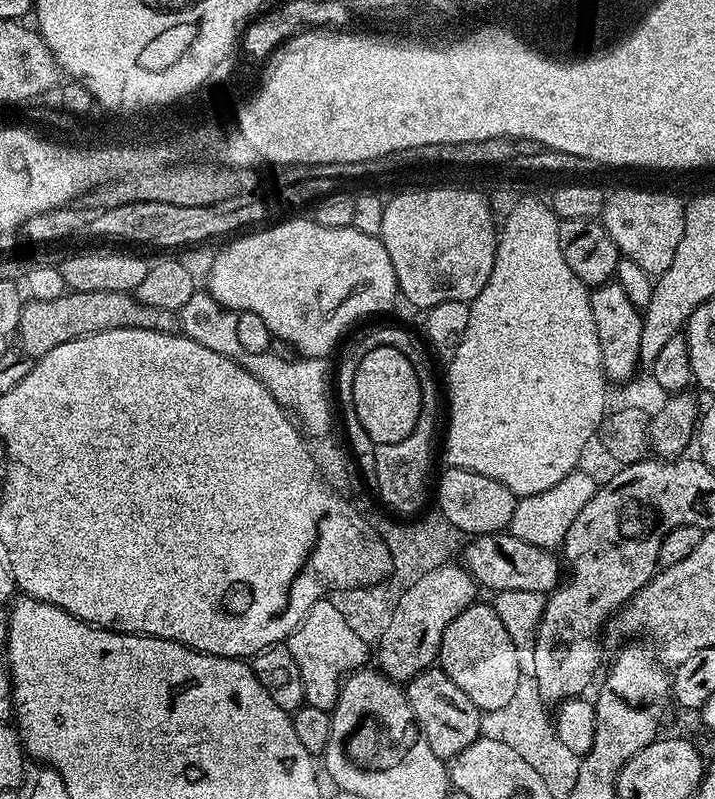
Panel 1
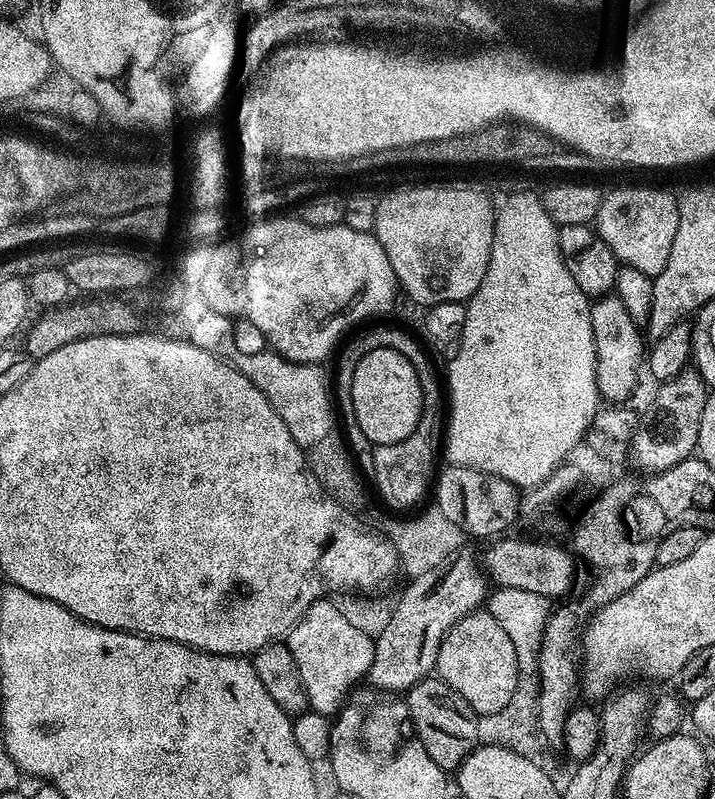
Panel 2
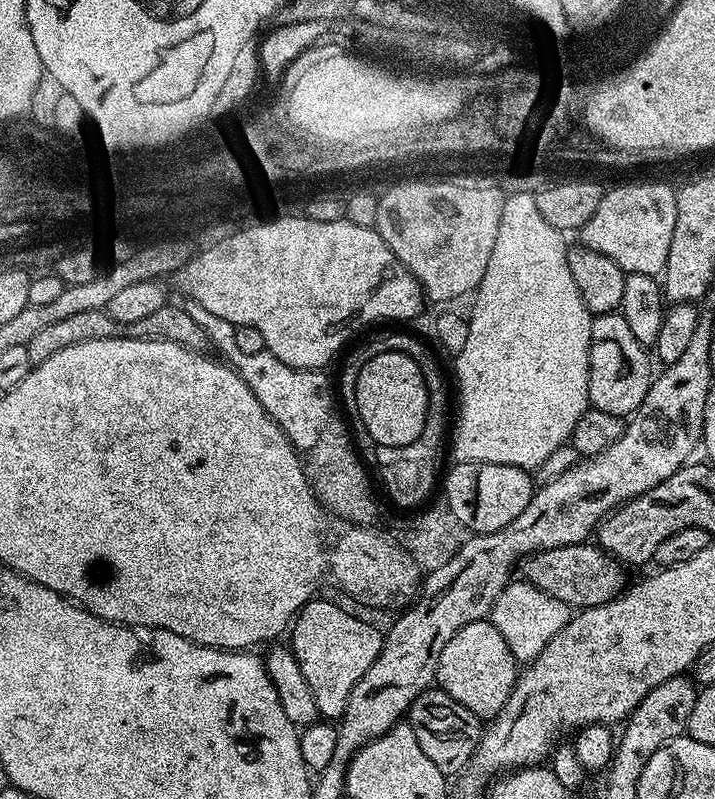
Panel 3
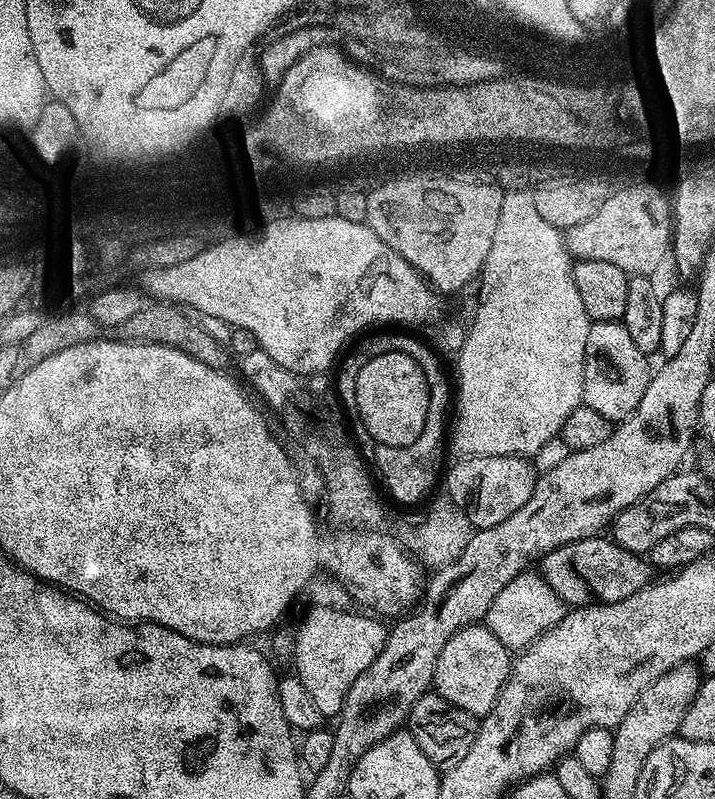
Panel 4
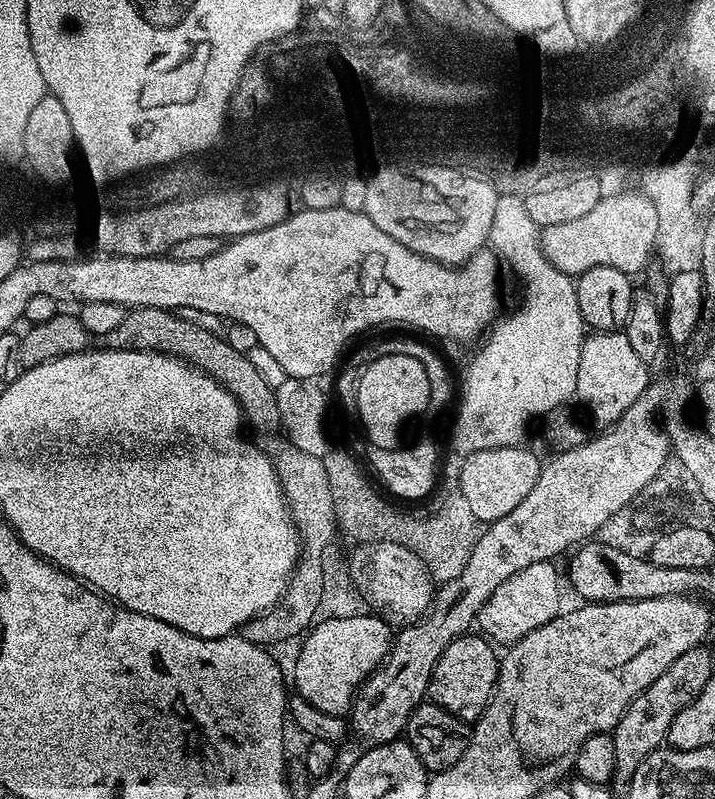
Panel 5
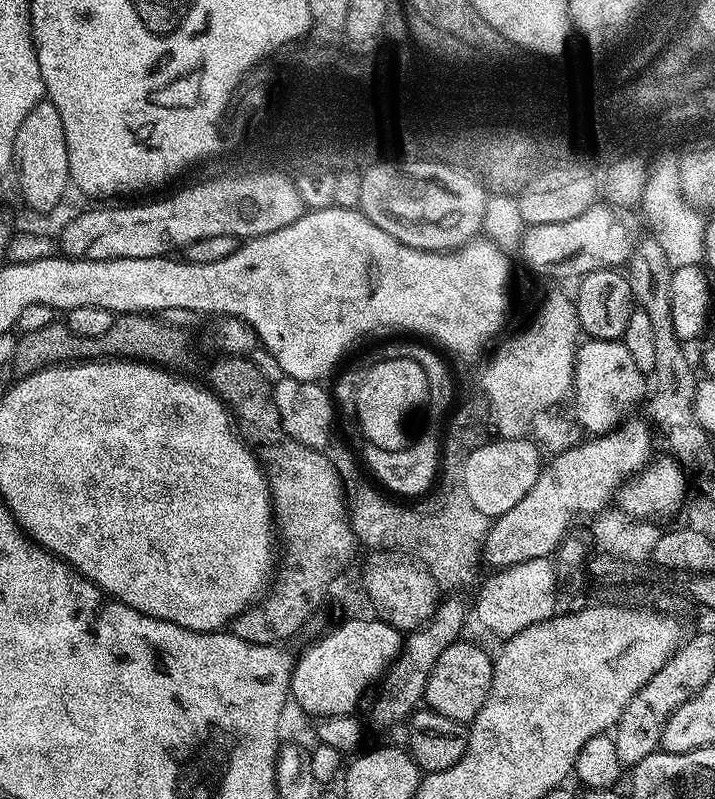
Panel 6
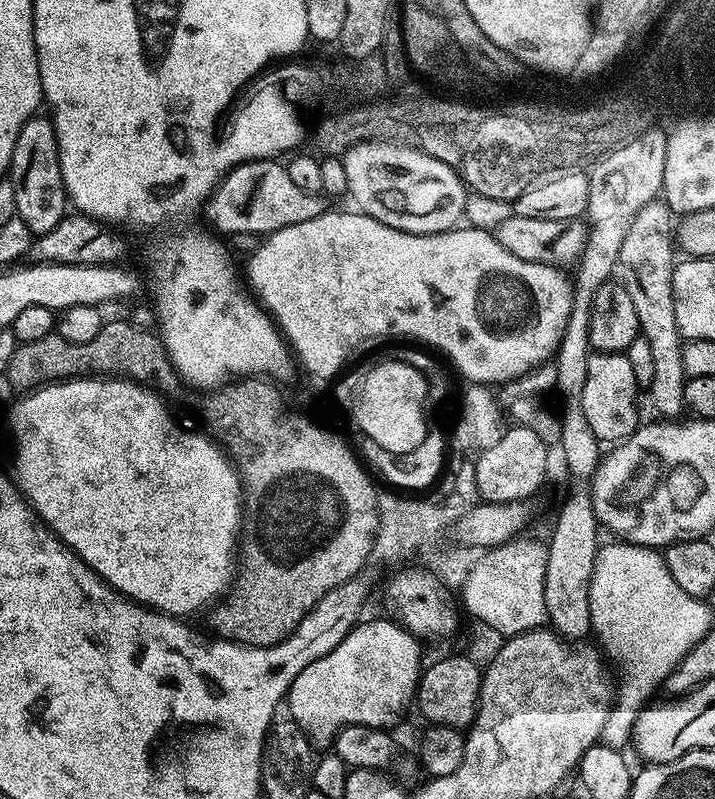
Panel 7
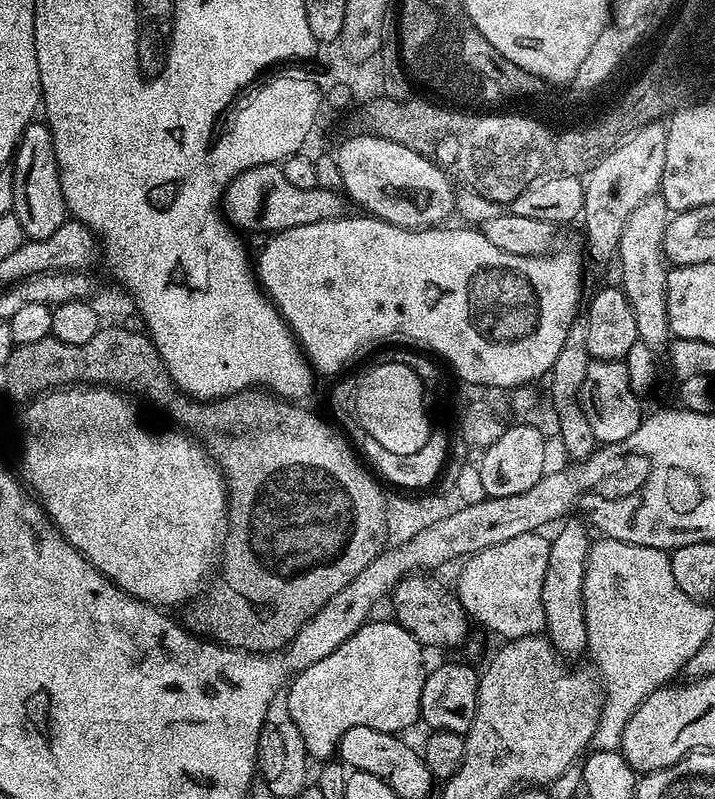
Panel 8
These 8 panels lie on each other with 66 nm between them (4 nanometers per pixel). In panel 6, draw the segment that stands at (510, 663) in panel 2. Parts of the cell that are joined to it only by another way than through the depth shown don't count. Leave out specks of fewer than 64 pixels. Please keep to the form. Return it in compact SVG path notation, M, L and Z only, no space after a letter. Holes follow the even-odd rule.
M457 642L442 650L438 662L434 662L434 670L430 670L428 675L423 703L427 711L437 712L442 714L442 718L450 718L468 726L478 714L478 710L482 710L490 694L493 657L487 656L476 644L464 643Z

